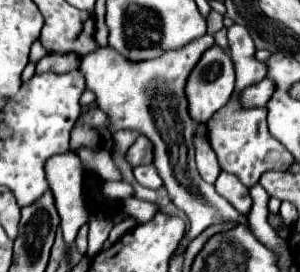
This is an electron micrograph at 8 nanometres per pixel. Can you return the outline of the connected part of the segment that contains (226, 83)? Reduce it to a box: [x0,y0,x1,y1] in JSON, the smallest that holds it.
[186,46,236,126]

